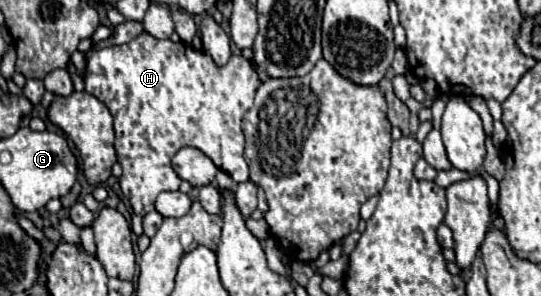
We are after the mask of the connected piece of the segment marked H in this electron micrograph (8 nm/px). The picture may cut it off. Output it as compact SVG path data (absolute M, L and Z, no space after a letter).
M142 31L130 43L110 45L100 51L88 51L88 69L86 69L86 91L100 99L114 117L116 129L116 153L118 163L124 173L120 177L122 193L128 197L136 215L144 217L154 209L154 201L162 191L176 191L180 187L180 177L172 171L172 157L182 147L200 147L218 169L230 173L238 183L248 181L248 165L244 161L244 135L240 121L244 113L254 103L256 87L260 85L258 73L242 55L232 55L230 61L222 67L216 65L208 53L196 51L186 43L174 43L170 39L156 39L150 33Z

